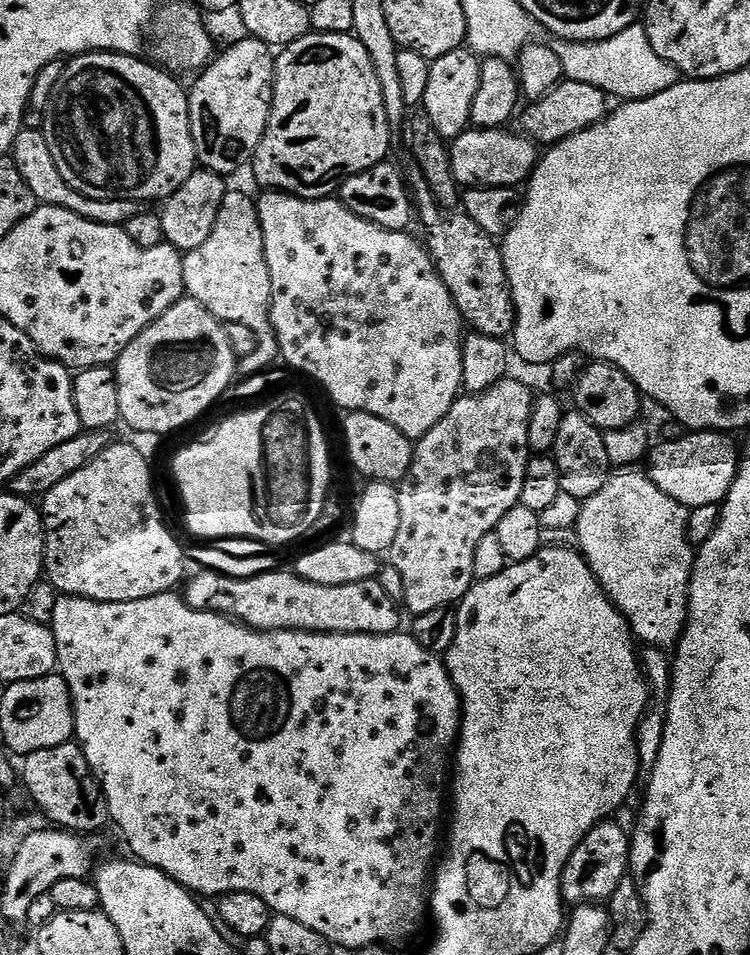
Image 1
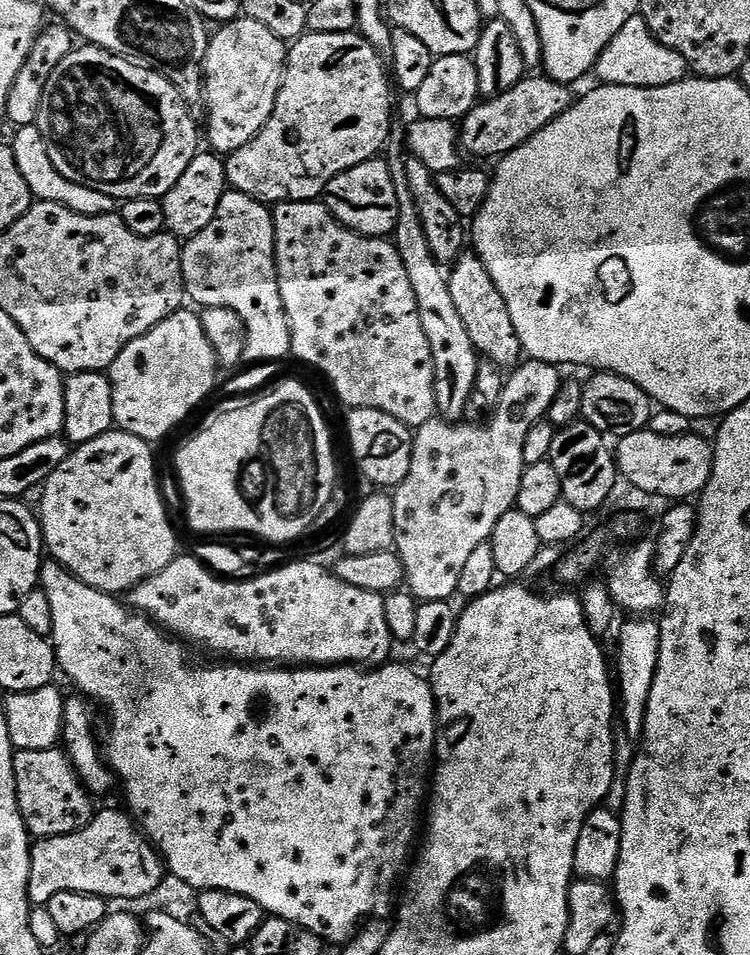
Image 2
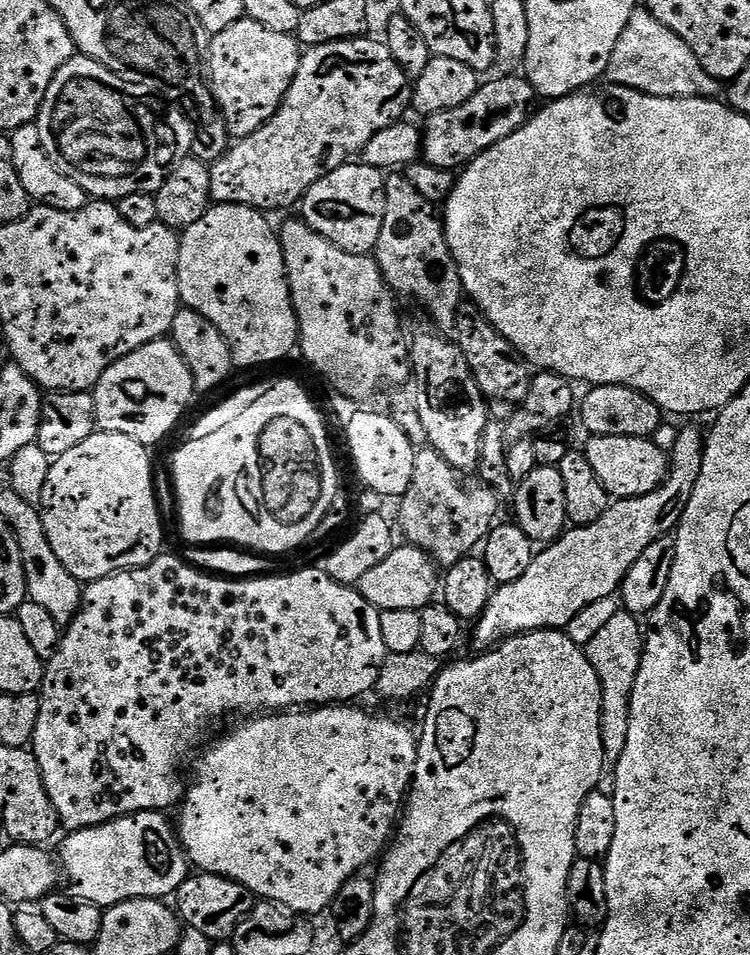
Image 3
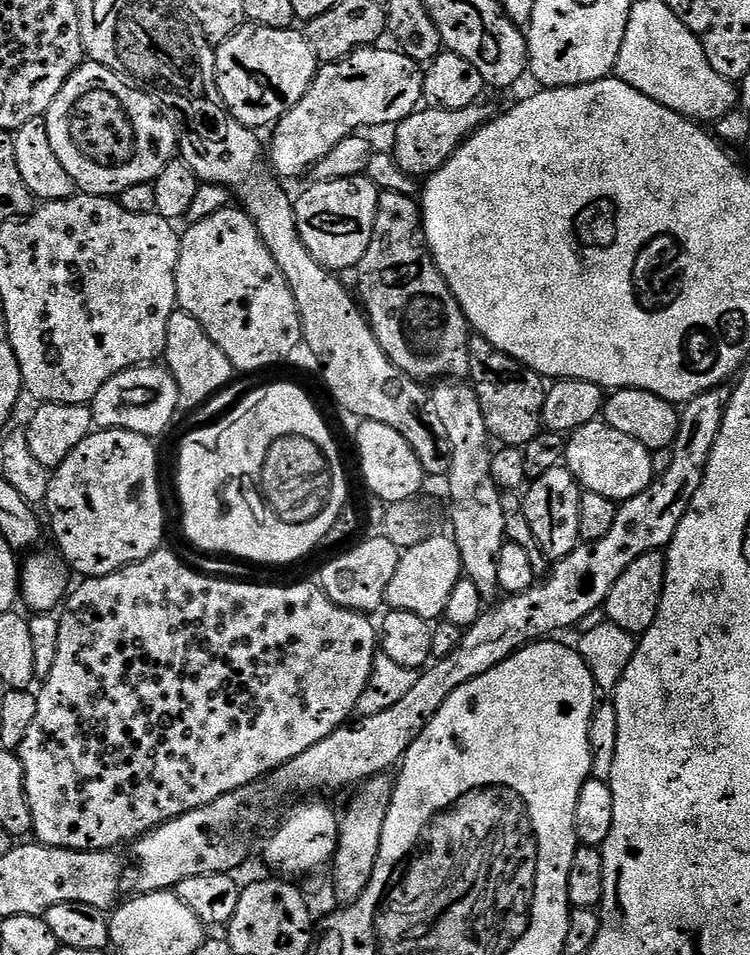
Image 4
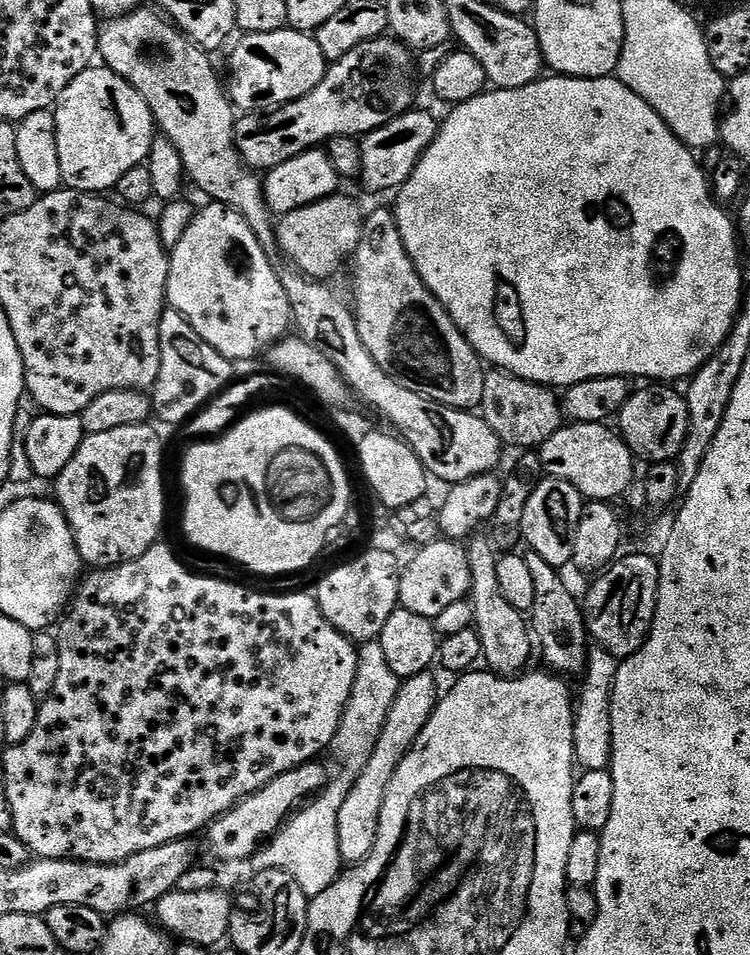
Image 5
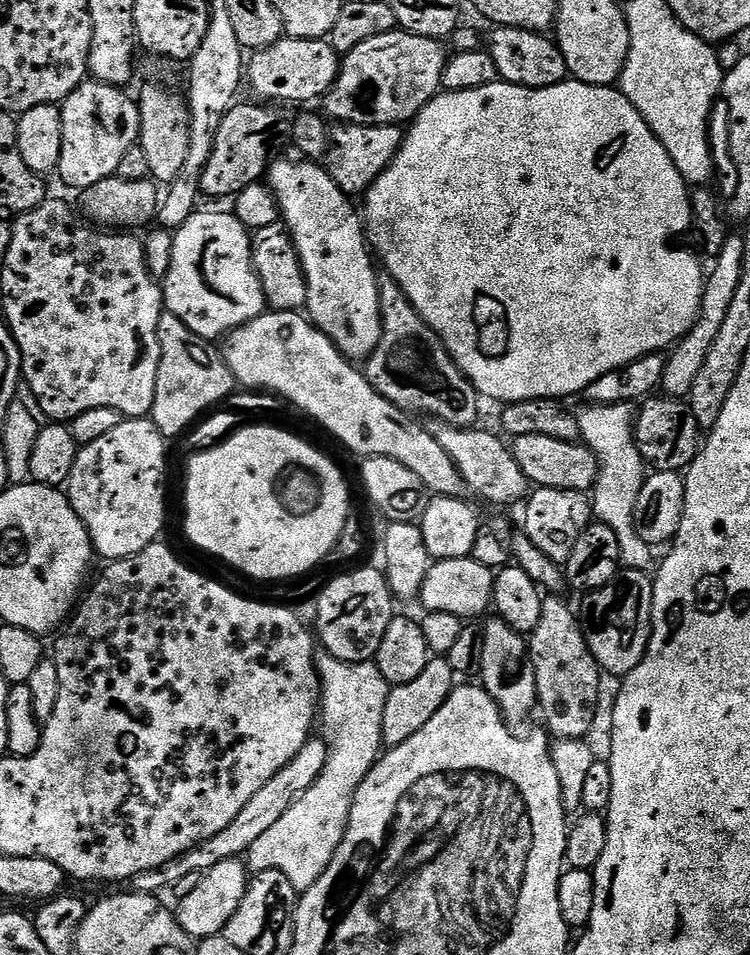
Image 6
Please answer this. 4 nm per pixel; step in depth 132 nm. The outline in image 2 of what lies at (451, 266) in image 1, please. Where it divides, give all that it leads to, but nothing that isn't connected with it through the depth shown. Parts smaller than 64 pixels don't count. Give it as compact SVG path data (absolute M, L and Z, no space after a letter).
M475 254L461 255L460 259L455 261L455 268L456 273L448 276L450 298L454 298L454 306L458 314L462 314L466 334L470 334L477 353L487 363L495 364L501 369L515 369L522 360L520 340L516 337L514 322L510 322L506 302L502 294L498 294L498 286L494 286L494 278L490 278L490 270L486 270L480 257Z

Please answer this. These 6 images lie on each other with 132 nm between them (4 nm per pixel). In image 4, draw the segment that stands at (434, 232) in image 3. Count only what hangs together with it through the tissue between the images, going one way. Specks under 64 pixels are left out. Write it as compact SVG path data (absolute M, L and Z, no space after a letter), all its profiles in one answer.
M381 191L374 218L374 234L370 238L370 246L366 246L366 254L362 254L354 269L354 275L357 288L355 291L374 338L378 338L378 346L382 346L382 350L388 355L390 362L398 366L398 370L421 382L444 382L449 378L468 376L468 319L460 309L460 303L454 298L446 278L442 278L438 266L432 261L432 254L424 242L424 218L419 203L413 197Z

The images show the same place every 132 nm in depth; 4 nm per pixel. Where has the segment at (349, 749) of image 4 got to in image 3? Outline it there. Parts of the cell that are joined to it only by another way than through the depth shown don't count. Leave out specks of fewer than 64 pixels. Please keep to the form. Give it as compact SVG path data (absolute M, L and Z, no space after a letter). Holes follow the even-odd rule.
M682 429L677 434L672 448L670 447L670 471L668 479L663 484L645 496L629 496L609 503L606 514L602 514L598 522L569 527L560 539L541 547L536 557L530 562L526 574L522 574L518 582L499 585L493 591L486 610L475 621L476 629L473 632L471 629L470 644L472 640L476 650L491 650L503 640L508 640L511 636L521 636L524 632L564 630L569 627L567 624L571 620L578 619L591 604L596 604L607 596L615 597L620 591L620 583L626 578L630 566L634 566L634 562L642 558L642 550L658 542L658 538L675 533L676 527L680 525L684 508L690 502L690 494L694 494L694 486L702 474L705 443L705 429ZM137 812L134 816L120 816L116 820L112 820L109 824L99 824L93 828L81 828L68 834L64 840L64 845L58 851L58 860L62 865L63 875L66 880L69 880L74 887L74 895L82 898L86 902L94 902L102 909L109 909L116 904L121 904L127 900L159 900L161 898L168 898L175 894L182 886L185 880L185 873L180 873L180 856L182 860L182 843L179 835L174 831L174 824L167 820L167 815L164 812Z

